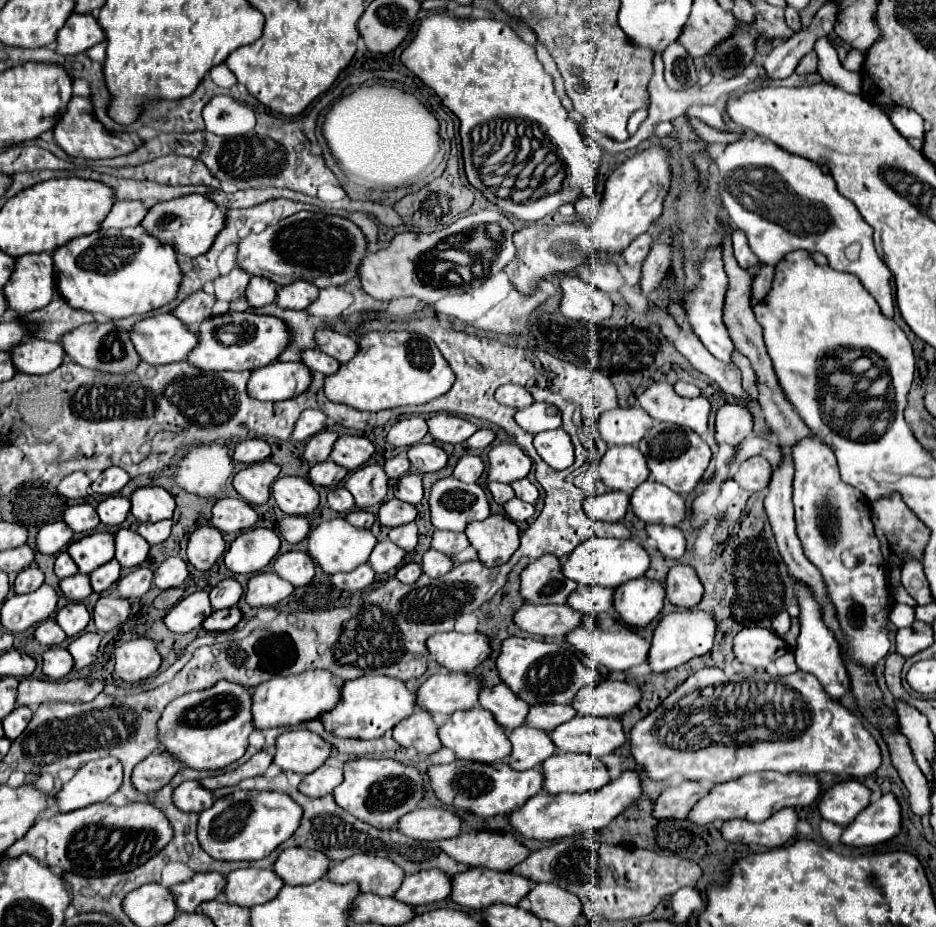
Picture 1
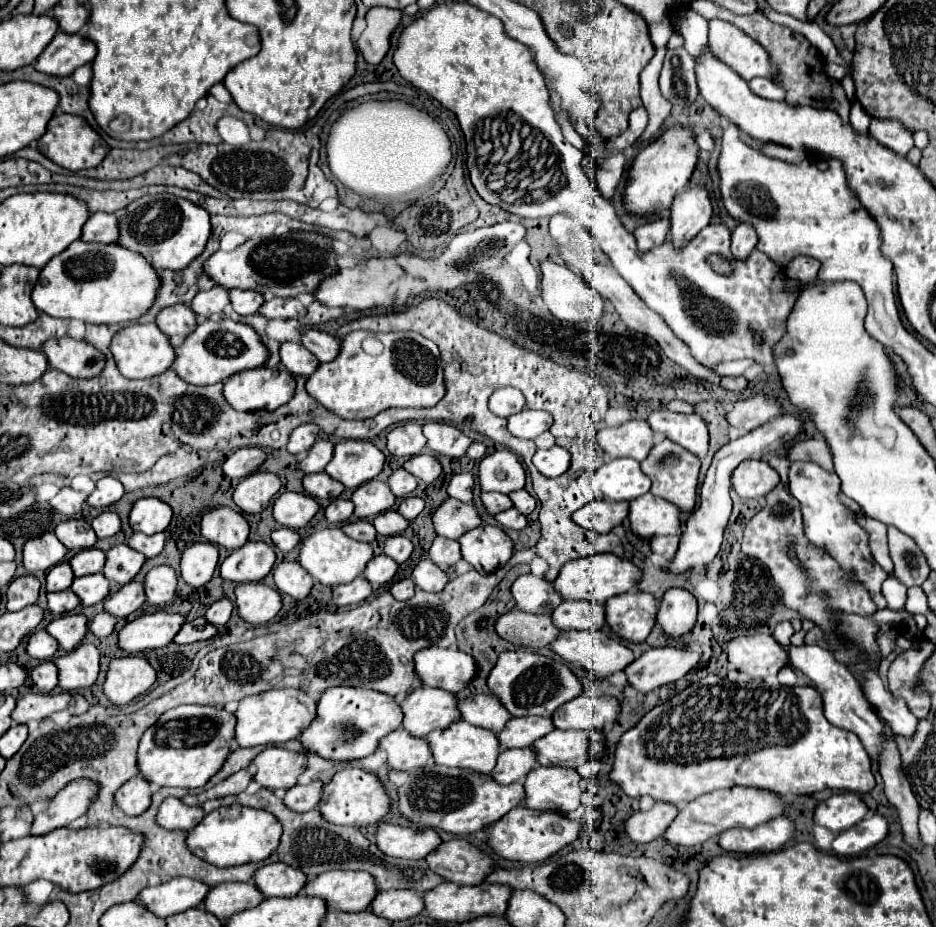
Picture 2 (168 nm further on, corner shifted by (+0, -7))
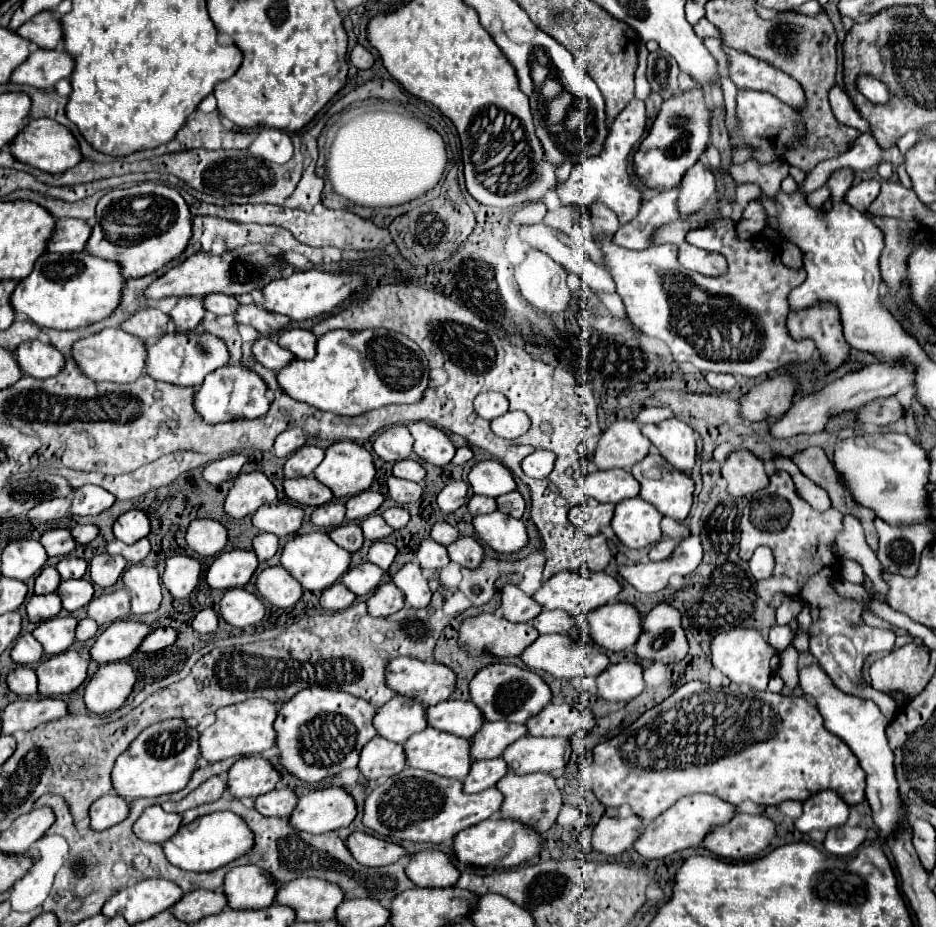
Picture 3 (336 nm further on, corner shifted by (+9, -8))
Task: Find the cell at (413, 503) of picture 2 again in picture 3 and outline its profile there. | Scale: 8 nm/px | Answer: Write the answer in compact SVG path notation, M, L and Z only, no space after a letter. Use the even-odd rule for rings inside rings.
M390 507L390 509L386 509L386 511L382 513L382 517L386 519L386 523L388 523L392 529L402 529L402 527L408 523L410 513L408 513L408 509L404 509L404 507Z

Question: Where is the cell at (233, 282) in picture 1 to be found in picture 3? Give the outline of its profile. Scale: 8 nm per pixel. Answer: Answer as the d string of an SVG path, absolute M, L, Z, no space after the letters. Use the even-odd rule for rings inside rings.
M180 299L178 305L170 311L172 321L178 325L178 331L186 333L196 329L196 325L202 321L206 309L202 307L202 299Z

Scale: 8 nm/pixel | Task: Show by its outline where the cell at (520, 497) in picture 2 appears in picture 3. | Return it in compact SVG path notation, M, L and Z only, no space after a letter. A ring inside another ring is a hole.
M518 491L496 497L496 503L498 503L498 511L502 511L514 519L520 519L524 513L524 499Z

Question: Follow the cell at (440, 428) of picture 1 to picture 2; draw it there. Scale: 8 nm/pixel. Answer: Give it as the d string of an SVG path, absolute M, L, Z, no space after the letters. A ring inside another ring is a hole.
M427 422L423 426L423 434L427 438L429 450L449 458L465 456L469 444L473 442L459 428L455 428L453 424L443 424L443 422Z

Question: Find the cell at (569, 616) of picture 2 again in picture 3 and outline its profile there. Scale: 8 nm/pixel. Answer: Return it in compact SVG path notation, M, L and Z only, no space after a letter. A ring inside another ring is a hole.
M542 611L532 619L532 627L538 633L568 633L576 623L576 617L566 615L566 611Z

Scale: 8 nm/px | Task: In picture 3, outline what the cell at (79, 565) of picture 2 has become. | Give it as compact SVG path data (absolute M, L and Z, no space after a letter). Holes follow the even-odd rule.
M64 557L60 563L58 563L58 573L62 575L62 579L80 579L84 577L86 569L88 569L88 563L84 559L76 559L76 557Z

